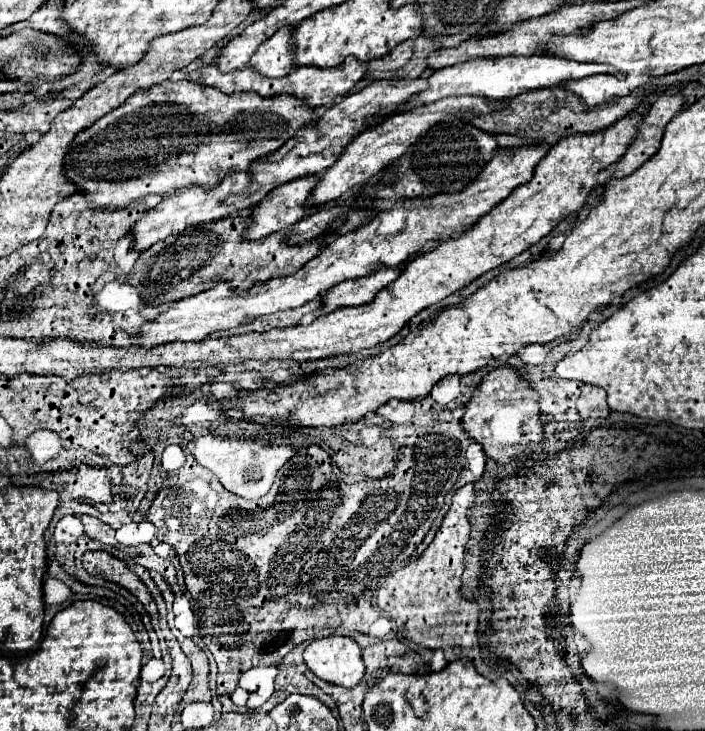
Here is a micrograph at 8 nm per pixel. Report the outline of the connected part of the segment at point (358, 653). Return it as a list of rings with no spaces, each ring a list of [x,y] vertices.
[[[350,637],[314,639],[304,649],[304,663],[316,677],[340,687],[354,687],[364,677],[362,649]]]

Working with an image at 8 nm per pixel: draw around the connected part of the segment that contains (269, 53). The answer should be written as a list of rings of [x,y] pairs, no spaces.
[[[292,27],[280,29],[274,37],[270,37],[266,43],[262,43],[256,49],[248,67],[256,69],[260,75],[266,77],[288,75],[294,69],[290,55],[290,35],[292,35]]]

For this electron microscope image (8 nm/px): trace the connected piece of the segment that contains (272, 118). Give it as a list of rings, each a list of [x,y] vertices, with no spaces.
[[[166,81],[150,87],[148,91],[140,89],[126,99],[122,107],[80,131],[64,157],[64,175],[82,193],[90,195],[94,209],[124,209],[152,193],[172,195],[178,189],[194,185],[214,189],[226,177],[226,171],[248,171],[252,161],[274,153],[290,139],[292,133],[316,123],[316,119],[314,109],[294,95],[260,97],[252,91],[226,95],[214,87],[192,81]]]

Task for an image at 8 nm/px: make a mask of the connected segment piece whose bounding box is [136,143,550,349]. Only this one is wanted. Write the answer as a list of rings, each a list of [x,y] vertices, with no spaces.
[[[548,143],[518,147],[516,151],[500,149],[494,159],[480,171],[480,175],[468,183],[462,191],[456,193],[440,193],[430,199],[404,199],[396,201],[394,207],[380,211],[372,221],[362,225],[360,229],[336,237],[324,251],[320,251],[310,263],[306,263],[300,271],[290,277],[270,279],[270,283],[260,283],[246,291],[246,295],[234,295],[226,283],[218,283],[212,289],[186,297],[166,311],[162,311],[154,321],[146,321],[136,333],[136,343],[140,347],[152,349],[156,345],[174,343],[174,341],[202,341],[210,337],[210,333],[222,329],[234,329],[254,317],[270,315],[274,311],[300,307],[318,295],[324,295],[330,287],[356,277],[366,277],[380,267],[402,267],[412,261],[414,255],[420,255],[428,249],[428,243],[436,245],[442,239],[450,239],[466,229],[470,229],[480,217],[492,211],[500,201],[504,201],[512,189],[524,185],[532,179],[534,167],[546,155]]]

